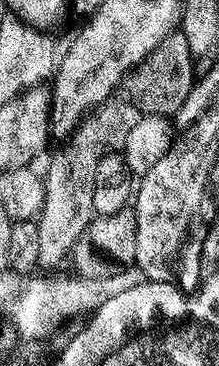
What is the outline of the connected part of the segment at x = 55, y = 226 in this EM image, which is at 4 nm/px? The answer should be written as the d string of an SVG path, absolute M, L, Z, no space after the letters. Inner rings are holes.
M175 29L137 67L133 68L116 89L92 112L77 124L76 129L67 136L61 147L61 152L49 163L49 172L44 172L45 204L39 218L36 220L39 229L39 257L37 267L41 269L57 269L61 262L70 258L74 245L79 237L87 229L87 225L95 217L93 202L95 201L95 168L103 157L120 152L127 141L127 133L143 121L143 117L152 115L172 116L173 112L183 105L187 93L193 87L195 74L193 75L195 60L191 49L187 49L187 37L179 29Z

